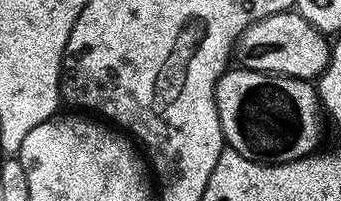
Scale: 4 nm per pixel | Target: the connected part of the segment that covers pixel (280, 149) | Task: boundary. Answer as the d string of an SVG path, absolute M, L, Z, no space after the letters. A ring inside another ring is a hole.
M228 69L223 72L223 76L217 81L217 85L215 86L215 100L217 101L217 113L219 114L221 129L223 130L224 144L230 150L241 153L245 158L252 159L255 163L270 164L272 161L277 163L291 163L294 159L305 159L308 155L316 154L320 150L319 142L323 139L323 119L325 123L325 112L323 110L323 102L319 99L319 93L314 82L306 79L294 79L288 75L271 75L267 71Z

